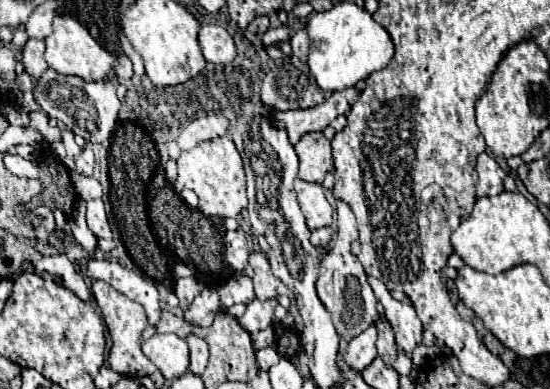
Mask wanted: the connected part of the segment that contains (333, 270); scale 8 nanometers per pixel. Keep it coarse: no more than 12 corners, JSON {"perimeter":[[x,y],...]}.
{"perimeter":[[337,201],[337,238],[321,259],[317,293],[351,341],[379,319],[351,244],[351,207]]}

